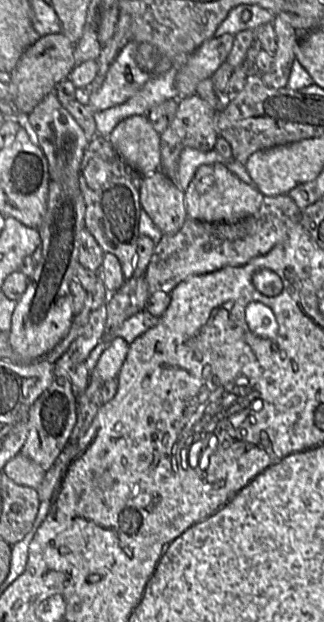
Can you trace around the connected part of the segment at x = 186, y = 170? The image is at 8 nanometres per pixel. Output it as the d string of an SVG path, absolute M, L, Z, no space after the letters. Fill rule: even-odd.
M186 147L182 150L177 170L171 177L173 183L185 192L193 179L196 170L202 165L221 163L226 164L234 159L225 160L215 150L202 152L194 148Z

